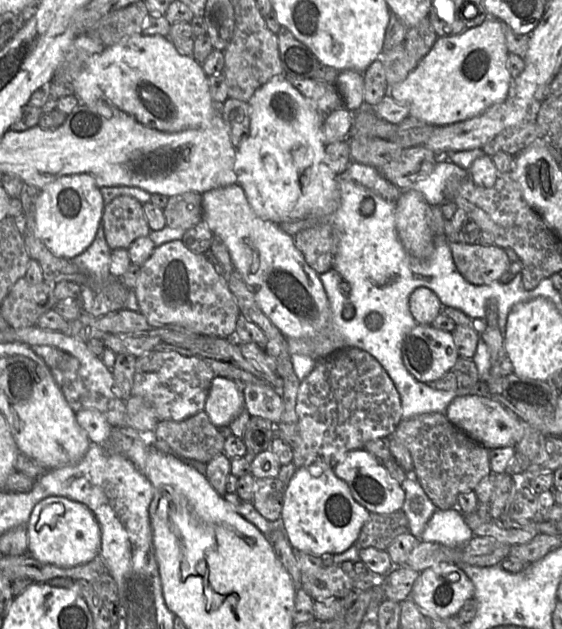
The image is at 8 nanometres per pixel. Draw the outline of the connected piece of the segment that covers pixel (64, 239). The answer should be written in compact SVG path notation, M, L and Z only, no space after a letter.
M91 175L63 176L39 191L35 204L36 236L56 257L72 260L93 243L104 207L100 187Z

